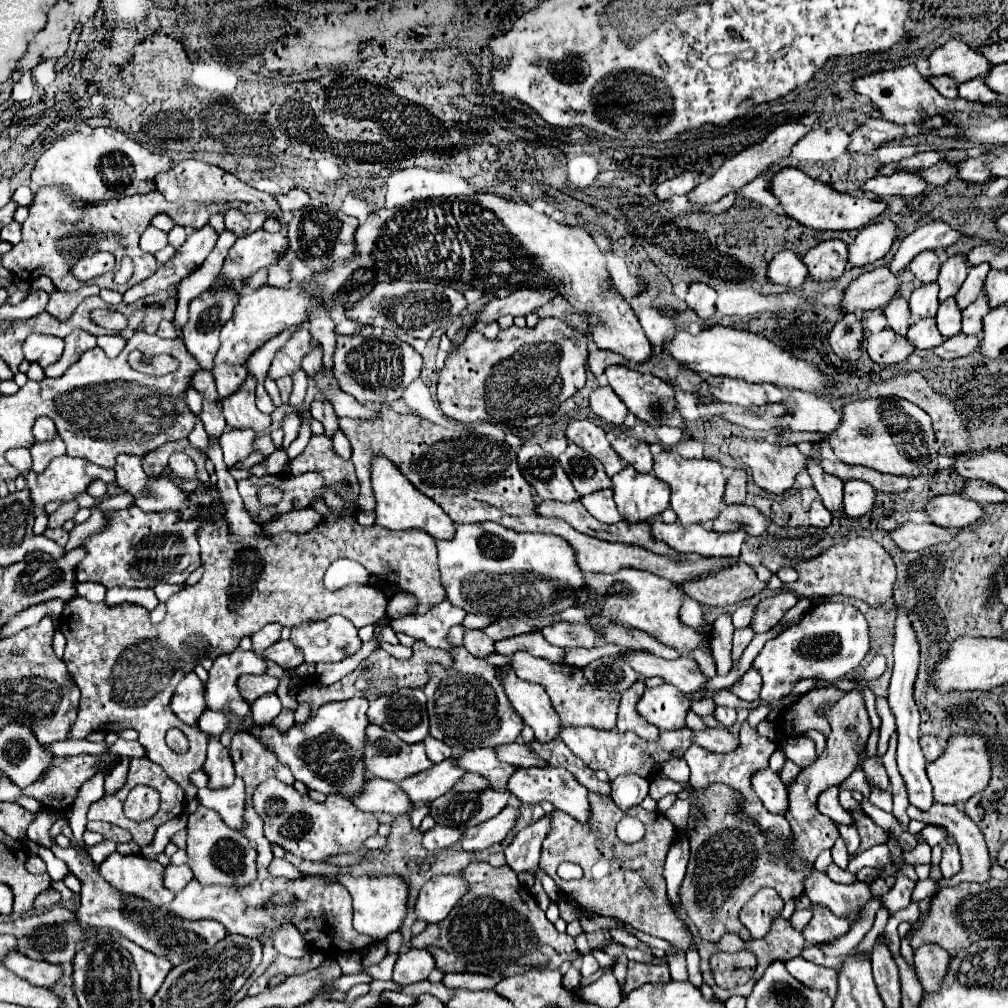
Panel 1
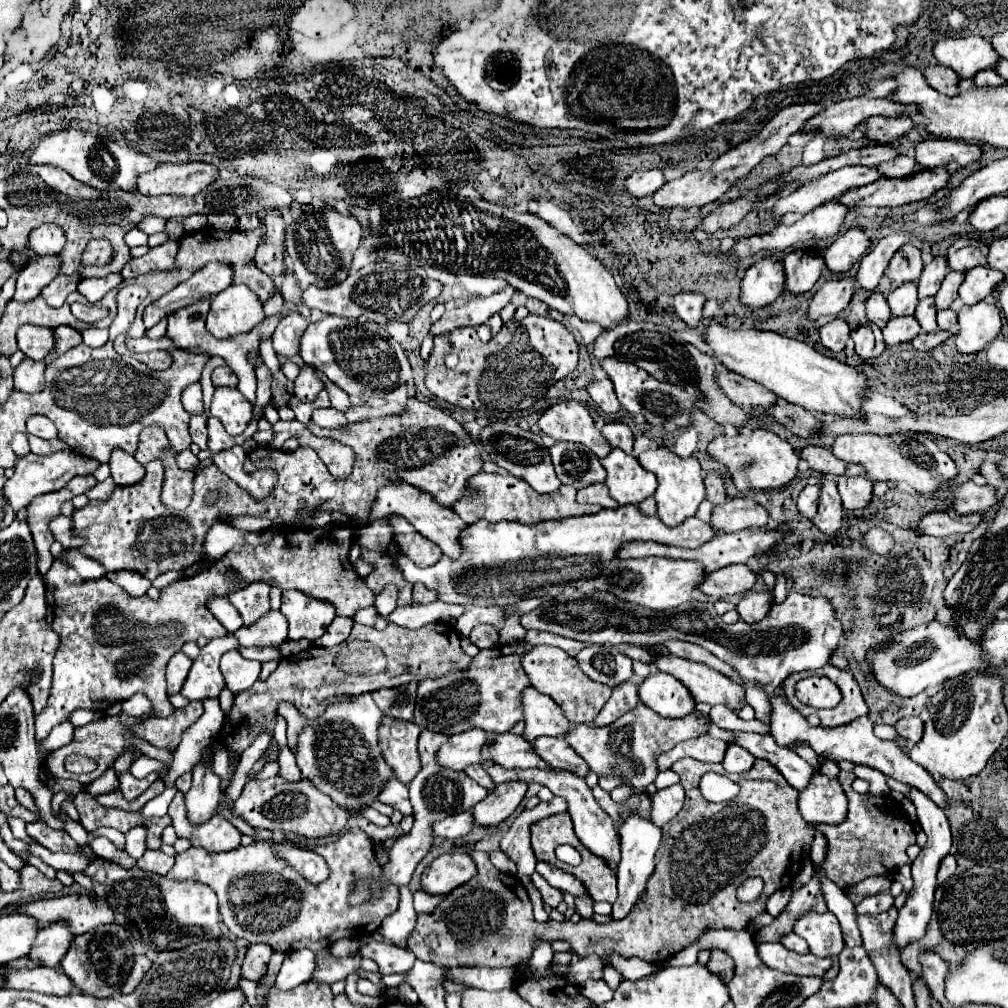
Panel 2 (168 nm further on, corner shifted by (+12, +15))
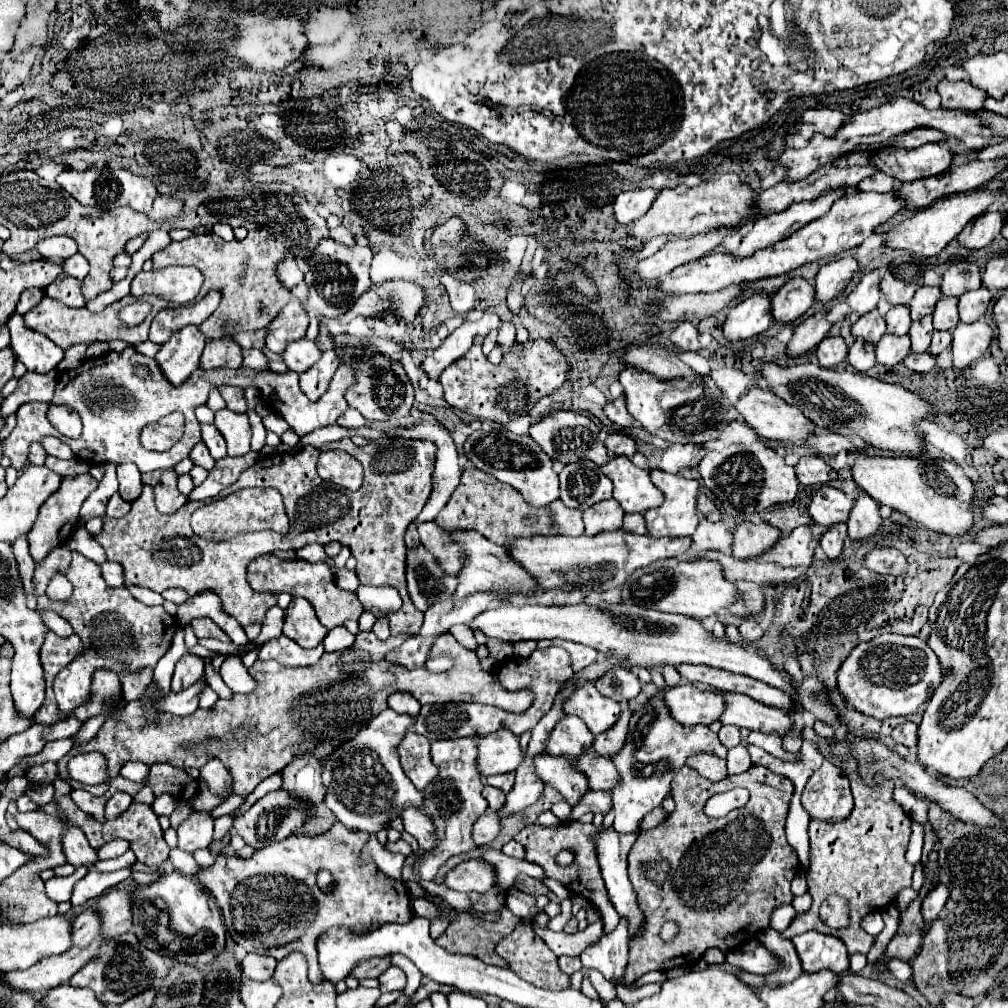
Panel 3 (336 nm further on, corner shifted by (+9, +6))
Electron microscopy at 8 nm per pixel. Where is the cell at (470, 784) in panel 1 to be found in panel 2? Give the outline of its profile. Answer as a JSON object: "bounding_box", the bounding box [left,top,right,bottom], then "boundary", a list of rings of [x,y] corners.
{"bounding_box":[464,765,494,791],"boundary":[[[470,765],[468,769],[464,769],[466,771],[466,775],[468,777],[472,777],[478,785],[482,785],[482,787],[486,787],[488,791],[494,791],[494,781],[488,777],[488,773],[486,773],[486,769],[482,767],[482,765]]]}

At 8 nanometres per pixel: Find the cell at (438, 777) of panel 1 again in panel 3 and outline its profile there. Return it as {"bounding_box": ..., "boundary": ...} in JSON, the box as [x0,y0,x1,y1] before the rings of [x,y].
{"bounding_box":[475,730,523,778],"boundary":[[[497,730],[495,734],[487,734],[475,738],[477,744],[477,770],[483,778],[503,772],[513,772],[523,760],[523,752],[519,746],[519,736]]]}

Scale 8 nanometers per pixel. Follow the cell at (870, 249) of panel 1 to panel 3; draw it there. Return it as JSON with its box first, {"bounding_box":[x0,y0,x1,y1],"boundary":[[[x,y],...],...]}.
{"bounding_box":[815,256,859,302],"boundary":[[[853,256],[835,258],[829,264],[821,266],[821,270],[815,278],[817,300],[819,302],[829,302],[831,298],[839,296],[857,272],[859,272],[859,262]]]}

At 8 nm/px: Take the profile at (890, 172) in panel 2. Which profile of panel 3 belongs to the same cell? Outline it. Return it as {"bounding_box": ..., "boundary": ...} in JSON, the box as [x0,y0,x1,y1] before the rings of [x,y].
{"bounding_box":[859,172,897,192],"boundary":[[[877,172],[875,176],[861,180],[859,190],[863,190],[863,192],[893,192],[895,182],[897,182],[895,178],[883,174],[883,172]]]}

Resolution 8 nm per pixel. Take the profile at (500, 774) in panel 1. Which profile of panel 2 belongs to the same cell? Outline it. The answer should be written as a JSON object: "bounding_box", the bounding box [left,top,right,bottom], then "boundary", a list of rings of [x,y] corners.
{"bounding_box":[484,733,552,769],"boundary":[[[502,733],[496,737],[496,743],[484,747],[484,757],[492,759],[494,763],[506,767],[506,769],[552,769],[546,765],[546,761],[536,755],[532,745],[522,737],[522,735],[512,735],[512,733]]]}

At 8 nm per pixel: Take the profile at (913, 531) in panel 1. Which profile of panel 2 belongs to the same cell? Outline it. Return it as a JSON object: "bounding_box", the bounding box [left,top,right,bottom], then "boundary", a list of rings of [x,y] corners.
{"bounding_box":[918,513,984,537],"boundary":[[[930,513],[922,517],[918,531],[934,537],[948,537],[954,533],[970,533],[984,519],[982,513],[976,515],[954,515],[954,513]]]}

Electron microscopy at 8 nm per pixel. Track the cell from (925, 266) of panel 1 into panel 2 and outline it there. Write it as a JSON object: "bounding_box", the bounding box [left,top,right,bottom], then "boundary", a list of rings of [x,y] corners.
{"bounding_box":[886,243,922,287],"boundary":[[[912,243],[902,245],[896,255],[890,259],[890,265],[886,269],[886,275],[890,277],[895,287],[902,283],[916,283],[922,273],[922,259],[920,259],[920,249]]]}

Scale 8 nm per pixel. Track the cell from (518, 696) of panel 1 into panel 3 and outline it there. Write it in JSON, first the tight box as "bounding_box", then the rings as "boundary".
{"bounding_box":[545,716,593,756],"boundary":[[[563,716],[553,732],[547,738],[545,752],[551,756],[571,756],[571,754],[583,754],[591,748],[593,734],[587,730],[581,718],[577,716]]]}

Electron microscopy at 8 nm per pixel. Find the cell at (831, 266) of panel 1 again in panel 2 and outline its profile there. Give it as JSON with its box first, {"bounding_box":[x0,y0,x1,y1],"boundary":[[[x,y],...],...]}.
{"bounding_box":[784,251,824,295],"boundary":[[[792,251],[784,259],[784,291],[790,295],[802,295],[814,287],[824,271],[824,259],[818,253]]]}

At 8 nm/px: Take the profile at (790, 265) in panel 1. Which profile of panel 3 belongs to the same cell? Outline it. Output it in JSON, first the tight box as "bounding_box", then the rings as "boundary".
{"bounding_box":[723,292,771,342],"boundary":[[[755,292],[729,310],[723,322],[723,334],[729,342],[737,342],[765,332],[771,322],[771,296],[767,292]]]}

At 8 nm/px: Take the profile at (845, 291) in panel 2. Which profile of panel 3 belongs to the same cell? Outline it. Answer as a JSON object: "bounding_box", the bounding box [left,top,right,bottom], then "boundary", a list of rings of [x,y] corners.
{"bounding_box":[787,312,831,356],"boundary":[[[815,312],[805,322],[795,328],[795,336],[787,344],[789,356],[801,356],[815,348],[831,330],[831,322],[827,320],[827,312]]]}

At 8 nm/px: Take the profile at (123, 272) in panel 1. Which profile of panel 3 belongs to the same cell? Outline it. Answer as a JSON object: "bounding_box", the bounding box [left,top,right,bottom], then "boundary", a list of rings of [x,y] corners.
{"bounding_box":[45,278,85,306],"boundary":[[[59,278],[55,282],[51,282],[51,286],[45,288],[45,294],[57,302],[63,302],[65,306],[85,306],[85,298],[81,296],[81,282],[75,278]]]}

